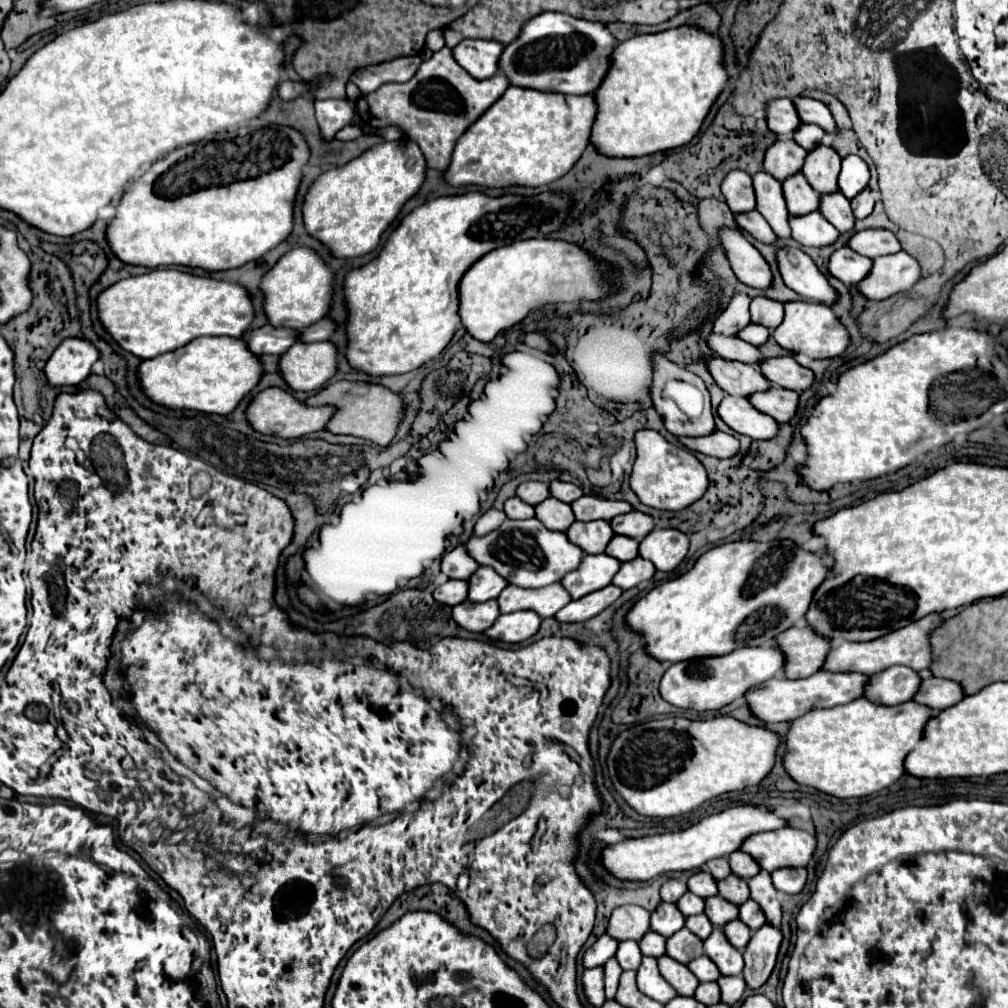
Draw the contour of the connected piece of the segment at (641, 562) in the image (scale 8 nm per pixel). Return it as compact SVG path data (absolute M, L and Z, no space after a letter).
M636 557L636 559L632 559L632 561L622 563L622 567L620 567L620 571L616 573L616 577L612 579L612 583L618 585L618 587L622 587L622 589L626 591L626 589L636 587L636 585L642 583L642 581L652 579L654 573L656 573L656 567L654 567L652 561L642 559L642 557Z

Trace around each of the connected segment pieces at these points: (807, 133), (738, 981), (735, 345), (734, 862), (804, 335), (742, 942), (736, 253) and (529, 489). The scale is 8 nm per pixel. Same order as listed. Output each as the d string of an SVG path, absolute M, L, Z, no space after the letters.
M800 125L800 131L794 133L794 141L804 147L806 151L812 151L814 147L822 145L824 143L824 131L820 127L814 127L814 125Z
M722 975L718 979L718 985L722 991L722 1001L728 1005L734 1005L746 989L746 981L742 975Z
M710 335L708 337L708 343L714 349L714 353L718 357L724 357L724 359L738 359L738 361L748 363L748 365L754 365L754 367L760 367L760 363L764 361L764 355L760 353L758 347L748 345L746 341L742 341L738 337Z
M740 849L734 851L734 853L728 857L728 861L730 861L732 873L734 873L734 875L740 875L742 879L750 879L750 877L754 877L754 875L760 871L760 865L756 863L756 859L750 857L748 853L740 851Z
M790 301L784 305L784 309L786 309L786 317L772 333L772 337L776 337L780 347L794 353L802 353L812 359L828 359L842 355L852 343L848 329L842 325L842 321L834 315L834 311L828 305L810 303L810 301Z
M734 919L732 923L726 923L726 925L724 925L724 931L726 931L726 935L728 935L728 941L730 941L736 949L744 951L744 947L746 947L748 941L750 941L750 935L752 935L750 927L748 927L746 923L742 923L740 919Z
M722 229L720 237L736 277L748 287L756 287L762 291L770 289L774 283L774 275L762 253L736 229Z
M528 481L528 483L518 485L516 495L518 495L520 499L524 499L526 503L530 503L530 505L538 505L538 503L542 503L544 499L550 497L550 489L548 489L546 483L540 483L540 481Z

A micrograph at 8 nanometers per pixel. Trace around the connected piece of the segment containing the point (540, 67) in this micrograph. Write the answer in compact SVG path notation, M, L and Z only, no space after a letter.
M546 11L524 23L520 37L506 45L504 53L500 55L500 71L508 75L512 85L518 87L584 95L602 85L616 45L616 37L604 23Z

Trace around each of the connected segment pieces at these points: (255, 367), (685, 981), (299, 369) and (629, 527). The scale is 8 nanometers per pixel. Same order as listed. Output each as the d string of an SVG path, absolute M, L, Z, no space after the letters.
M198 337L186 347L142 361L138 375L146 395L164 407L228 415L260 383L264 365L240 337Z
M662 955L658 959L658 967L660 967L662 977L676 989L678 995L694 995L694 991L696 991L696 987L698 987L700 981L688 969L688 965L678 963L676 959L672 959L668 955Z
M332 341L296 343L280 359L280 373L292 391L324 387L338 369L338 347Z
M630 511L630 513L624 513L624 515L618 515L616 519L610 521L612 523L612 529L614 533L620 533L620 535L628 535L628 537L634 537L634 539L644 539L652 529L654 529L654 519L642 511Z

